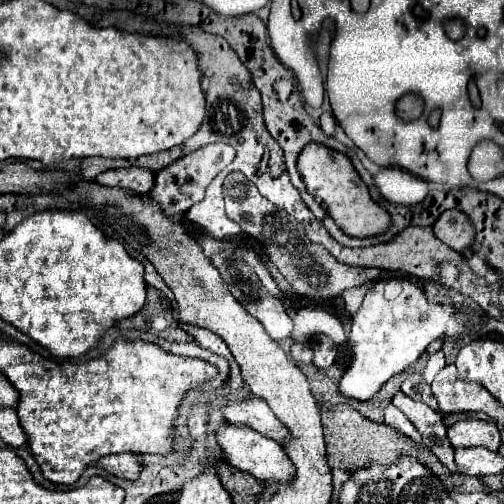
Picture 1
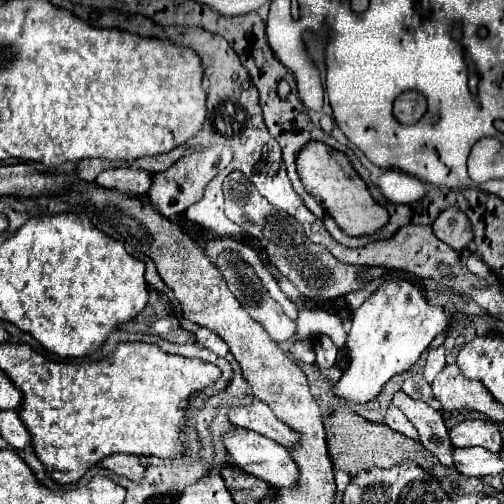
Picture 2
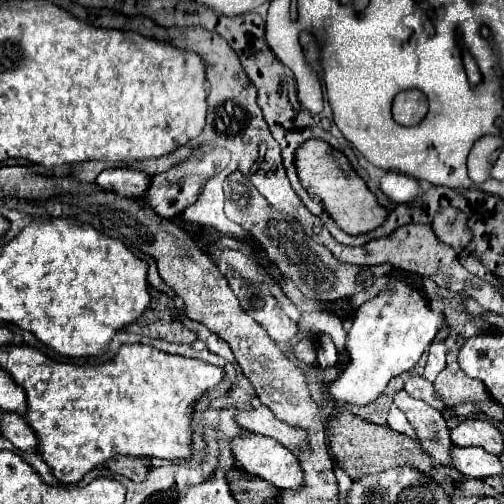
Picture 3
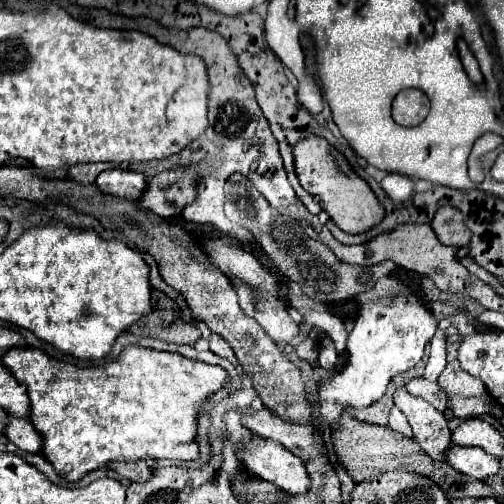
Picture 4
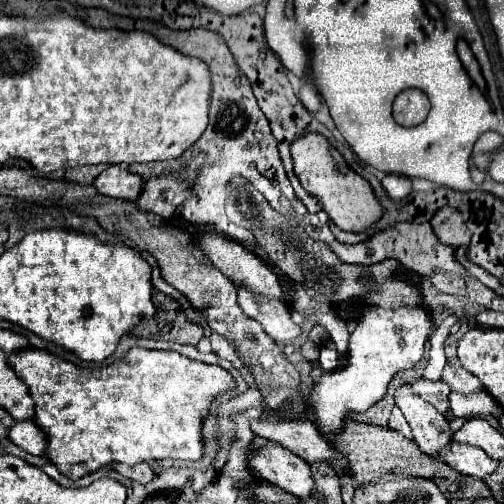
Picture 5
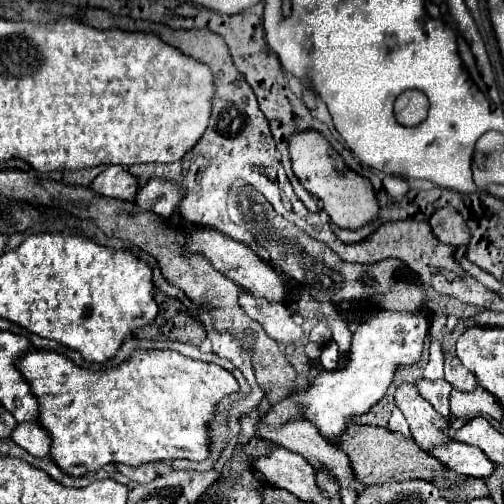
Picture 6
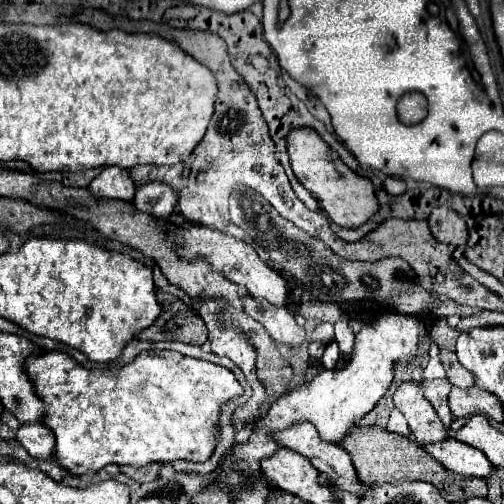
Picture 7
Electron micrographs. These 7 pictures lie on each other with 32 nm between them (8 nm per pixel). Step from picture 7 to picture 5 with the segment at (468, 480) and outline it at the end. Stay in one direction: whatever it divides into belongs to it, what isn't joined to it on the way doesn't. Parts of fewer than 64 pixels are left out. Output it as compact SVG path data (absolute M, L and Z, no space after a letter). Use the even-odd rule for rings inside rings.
M348 418L344 430L340 434L336 434L334 444L340 452L344 452L346 460L348 460L350 474L356 484L372 484L376 480L382 480L382 476L398 472L400 476L418 476L418 478L432 480L448 500L472 500L472 498L476 500L476 498L492 496L492 492L488 490L484 480L458 474L456 470L452 470L448 464L440 462L438 458L424 454L414 440L408 440L400 432L394 432L390 428L358 424L352 418ZM454 482L456 482L456 488L452 488Z

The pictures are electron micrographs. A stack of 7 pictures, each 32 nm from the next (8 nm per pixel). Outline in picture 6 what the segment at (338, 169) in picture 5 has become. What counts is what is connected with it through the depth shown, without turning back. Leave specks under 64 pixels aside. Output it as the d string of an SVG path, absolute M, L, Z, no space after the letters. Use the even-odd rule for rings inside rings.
M304 130L292 134L292 140L288 140L288 150L296 178L314 198L318 198L320 208L330 216L336 226L346 230L358 230L378 216L380 206L370 180L352 172L344 164L342 156L324 140L320 132Z

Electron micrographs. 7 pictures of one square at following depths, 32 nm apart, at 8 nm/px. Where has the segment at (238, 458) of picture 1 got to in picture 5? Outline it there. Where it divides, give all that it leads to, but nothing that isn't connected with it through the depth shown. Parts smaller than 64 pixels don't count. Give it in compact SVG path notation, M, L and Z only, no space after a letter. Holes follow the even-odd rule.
M258 440L258 444L260 450L248 454L248 466L252 472L258 472L260 478L298 498L314 496L314 480L306 460L292 454L290 450L284 450L284 446L276 442Z

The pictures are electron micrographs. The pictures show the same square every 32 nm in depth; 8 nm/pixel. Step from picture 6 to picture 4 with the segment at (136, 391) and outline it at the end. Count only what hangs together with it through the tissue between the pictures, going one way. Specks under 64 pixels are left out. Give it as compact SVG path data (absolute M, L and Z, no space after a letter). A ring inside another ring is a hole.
M130 346L116 362L96 368L78 368L70 362L60 362L38 348L12 348L4 356L4 364L16 380L28 388L28 396L32 400L30 420L44 438L42 454L50 464L54 464L56 472L70 482L78 482L84 474L110 460L196 460L200 454L196 444L200 410L214 392L230 382L228 372L220 366L210 366L174 352L158 352L142 346Z

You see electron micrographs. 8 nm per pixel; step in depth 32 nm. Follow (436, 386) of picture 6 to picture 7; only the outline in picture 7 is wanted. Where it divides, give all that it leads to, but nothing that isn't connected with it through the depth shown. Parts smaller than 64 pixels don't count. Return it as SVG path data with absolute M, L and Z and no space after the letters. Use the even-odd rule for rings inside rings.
M434 380L434 382L420 382L420 384L424 386L424 396L434 406L434 410L438 412L444 426L450 430L452 414L450 414L450 408L448 408L448 394L450 394L452 384L448 380Z

